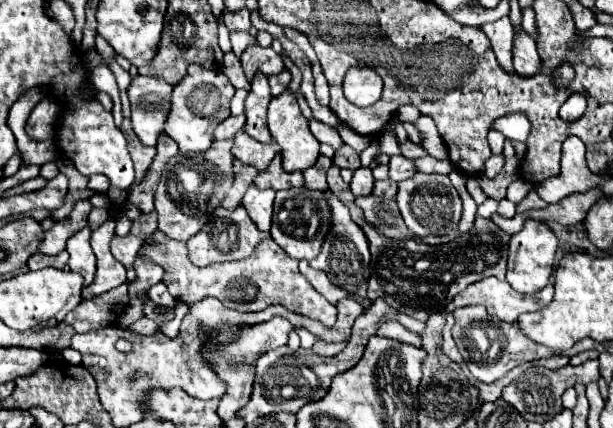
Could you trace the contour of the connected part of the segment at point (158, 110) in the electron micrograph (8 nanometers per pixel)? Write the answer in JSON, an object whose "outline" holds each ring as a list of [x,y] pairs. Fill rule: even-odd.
{"outline":[[[136,76],[128,88],[132,106],[132,130],[142,144],[156,146],[158,136],[164,130],[164,120],[170,108],[172,86],[166,80],[152,76]]]}

